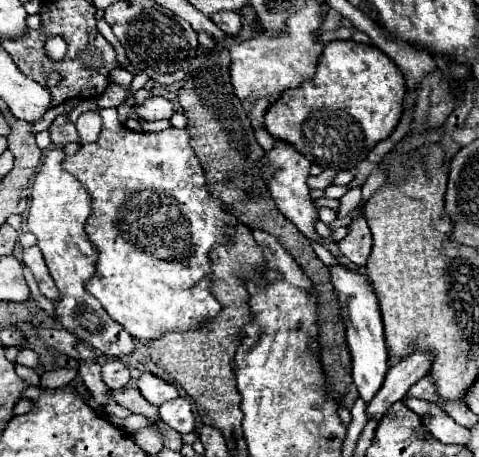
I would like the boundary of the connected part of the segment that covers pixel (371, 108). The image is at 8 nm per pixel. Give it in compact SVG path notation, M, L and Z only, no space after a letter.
M336 40L326 44L314 80L272 102L264 124L274 138L292 144L312 164L354 170L378 142L394 132L402 118L404 96L404 76L380 48Z

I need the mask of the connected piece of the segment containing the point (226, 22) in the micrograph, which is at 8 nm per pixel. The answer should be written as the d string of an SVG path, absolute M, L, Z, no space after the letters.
M224 10L210 16L210 20L226 34L236 34L240 30L240 12L236 10Z

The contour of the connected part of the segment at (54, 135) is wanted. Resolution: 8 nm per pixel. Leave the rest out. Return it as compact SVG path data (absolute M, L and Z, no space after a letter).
M64 124L64 126L50 126L50 138L52 138L52 144L56 146L62 146L62 144L68 144L68 142L76 142L78 140L78 132L76 132L76 126L74 124Z

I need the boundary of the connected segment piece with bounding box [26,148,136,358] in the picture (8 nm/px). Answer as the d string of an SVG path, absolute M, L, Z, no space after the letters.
M54 148L46 154L44 164L40 166L40 172L36 174L32 186L26 226L36 236L46 266L50 268L50 274L62 294L62 300L56 302L56 322L60 322L74 336L80 336L80 340L84 340L86 344L92 344L96 352L120 358L132 354L136 344L134 338L128 336L128 332L120 328L120 324L116 324L104 312L102 304L98 304L84 288L86 280L90 280L96 270L96 252L84 232L84 222L92 214L92 198L76 176L64 172L64 158L66 154L62 148Z

